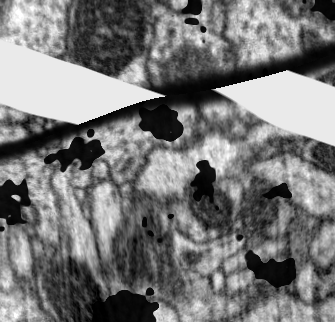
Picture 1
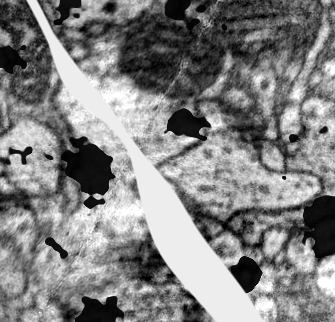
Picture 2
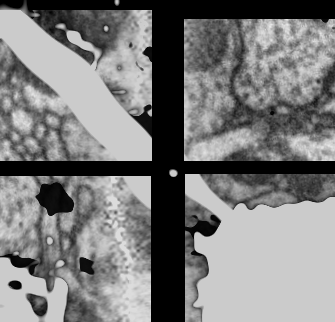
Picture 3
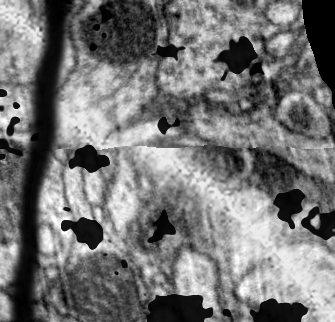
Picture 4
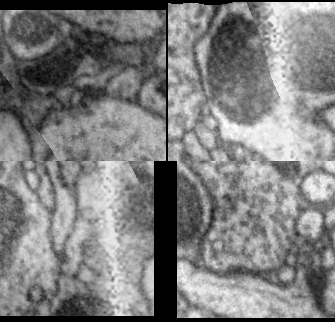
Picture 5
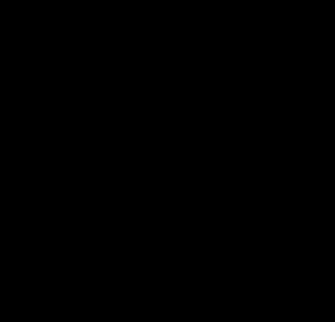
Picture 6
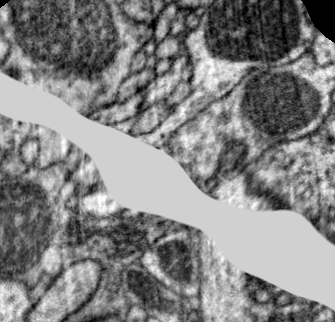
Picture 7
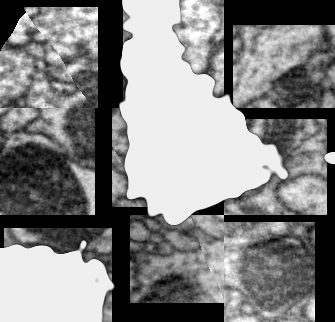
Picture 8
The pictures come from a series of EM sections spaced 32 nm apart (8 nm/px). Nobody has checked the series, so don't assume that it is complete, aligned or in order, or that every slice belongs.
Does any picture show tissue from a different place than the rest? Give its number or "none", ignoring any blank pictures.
2

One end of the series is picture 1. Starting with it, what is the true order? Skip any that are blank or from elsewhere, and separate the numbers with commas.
1, 3, 4, 8, 7, 5

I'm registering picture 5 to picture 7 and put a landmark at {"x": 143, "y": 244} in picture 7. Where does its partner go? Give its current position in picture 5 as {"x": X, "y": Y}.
{"x": 0, "y": 40}

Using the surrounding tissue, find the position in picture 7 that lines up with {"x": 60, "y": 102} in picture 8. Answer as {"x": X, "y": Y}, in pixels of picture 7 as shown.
{"x": 327, "y": 84}

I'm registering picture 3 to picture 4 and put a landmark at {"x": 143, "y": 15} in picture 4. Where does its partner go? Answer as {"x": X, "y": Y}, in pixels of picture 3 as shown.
{"x": 214, "y": 24}

